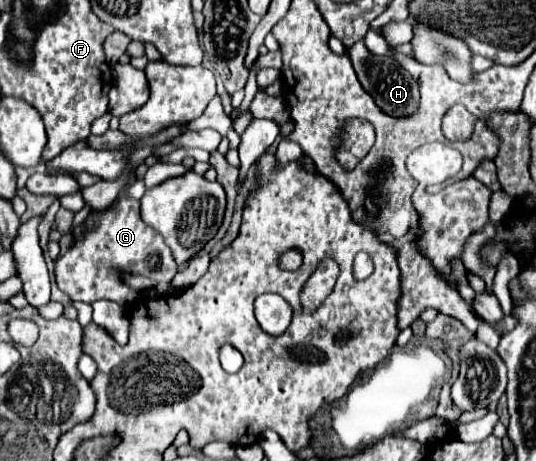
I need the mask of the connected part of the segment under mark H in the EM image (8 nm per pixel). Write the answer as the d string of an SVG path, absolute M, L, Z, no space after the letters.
M359 41L357 45L353 45L349 49L349 59L353 63L353 69L359 77L359 83L363 85L363 89L377 101L377 107L395 117L395 119L401 119L401 117L409 117L409 115L415 115L417 113L417 107L419 107L419 83L393 59L393 57L377 57L377 55L371 55L363 41Z

